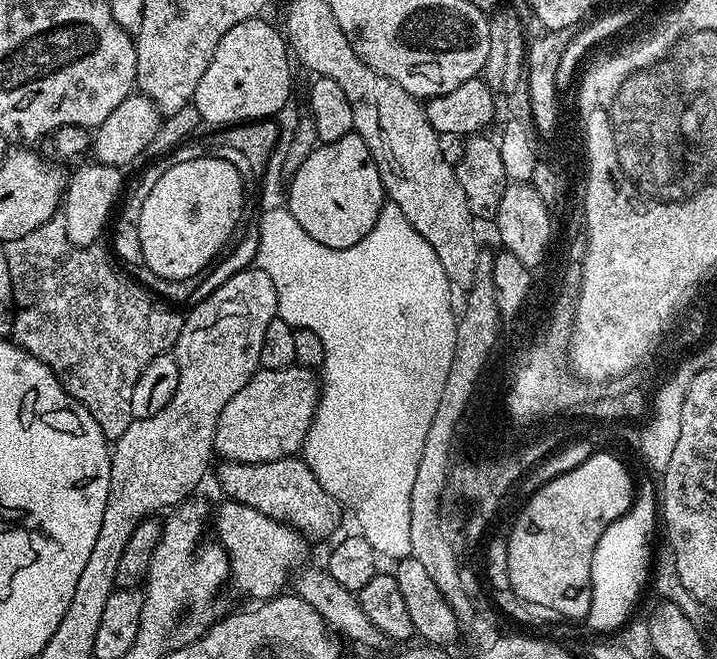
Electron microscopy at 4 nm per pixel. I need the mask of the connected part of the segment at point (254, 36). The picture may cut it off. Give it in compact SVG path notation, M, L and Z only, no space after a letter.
M264 18L238 22L238 26L230 26L222 34L222 42L214 49L214 58L210 58L210 66L206 66L206 74L202 74L202 82L192 95L192 103L205 125L231 126L275 117L292 96L291 67L290 49L277 25L275 28L267 24Z

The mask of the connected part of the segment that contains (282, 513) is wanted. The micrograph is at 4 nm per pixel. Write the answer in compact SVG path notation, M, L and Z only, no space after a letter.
M287 456L274 462L261 464L221 463L220 488L229 500L236 500L278 522L288 524L305 537L328 536L340 524L341 505L314 478L314 470L302 458Z

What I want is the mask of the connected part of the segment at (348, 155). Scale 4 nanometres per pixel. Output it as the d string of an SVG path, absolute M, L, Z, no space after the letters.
M355 134L312 149L290 177L290 183L286 210L291 214L295 227L310 234L314 242L331 248L349 248L362 242L362 238L374 230L374 222L378 222L378 214L386 203L378 166L366 142Z

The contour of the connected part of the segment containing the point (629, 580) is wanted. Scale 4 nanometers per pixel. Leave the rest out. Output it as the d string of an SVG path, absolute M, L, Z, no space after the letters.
M644 480L635 485L632 505L615 520L598 538L592 563L592 597L590 610L586 617L596 632L612 632L628 620L628 615L640 600L640 591L650 580L653 571L654 543L652 531L658 528L658 488L654 483Z

